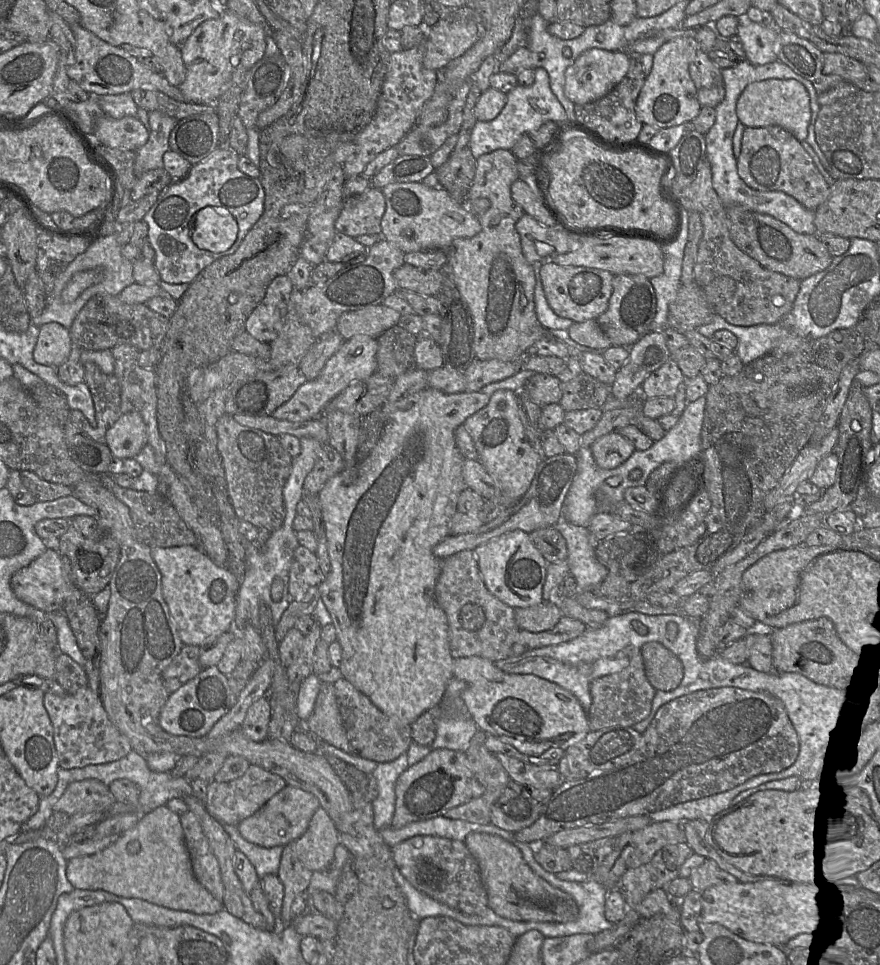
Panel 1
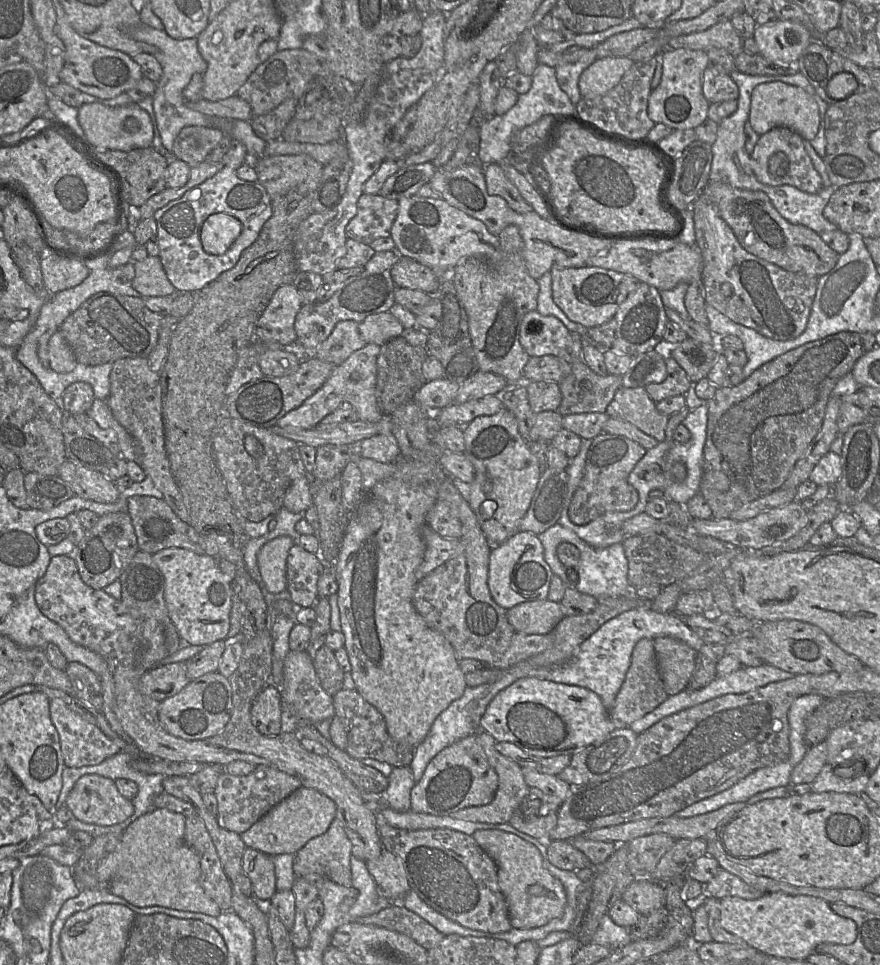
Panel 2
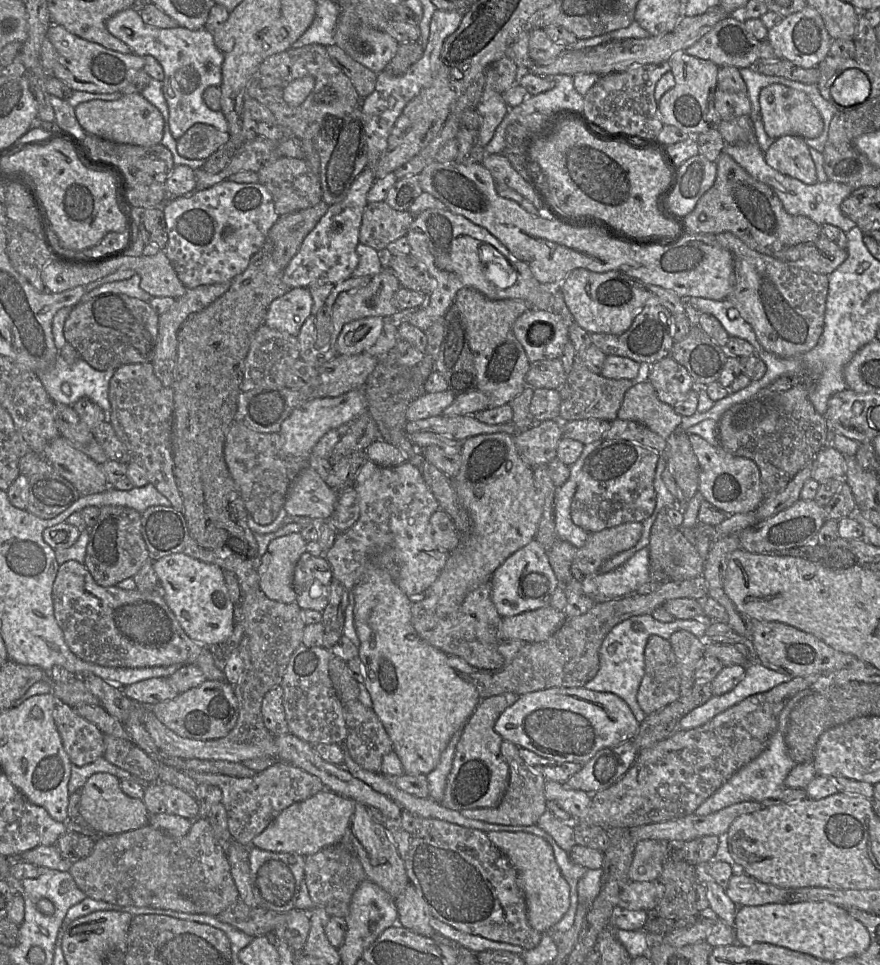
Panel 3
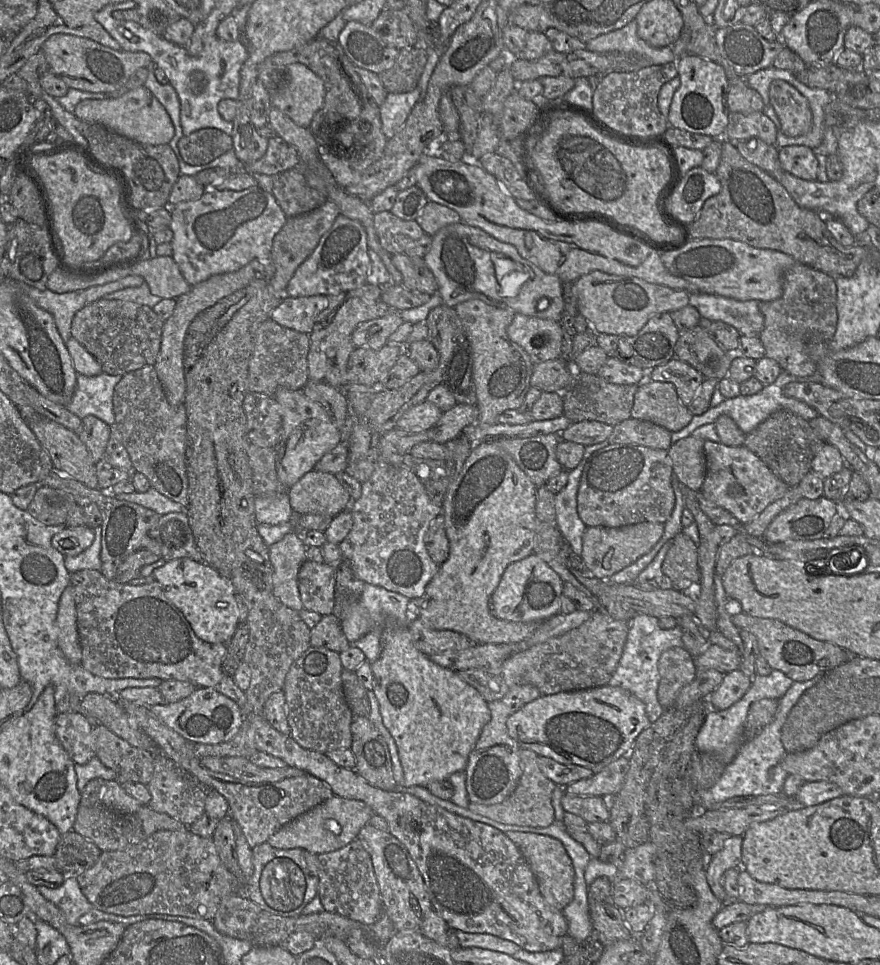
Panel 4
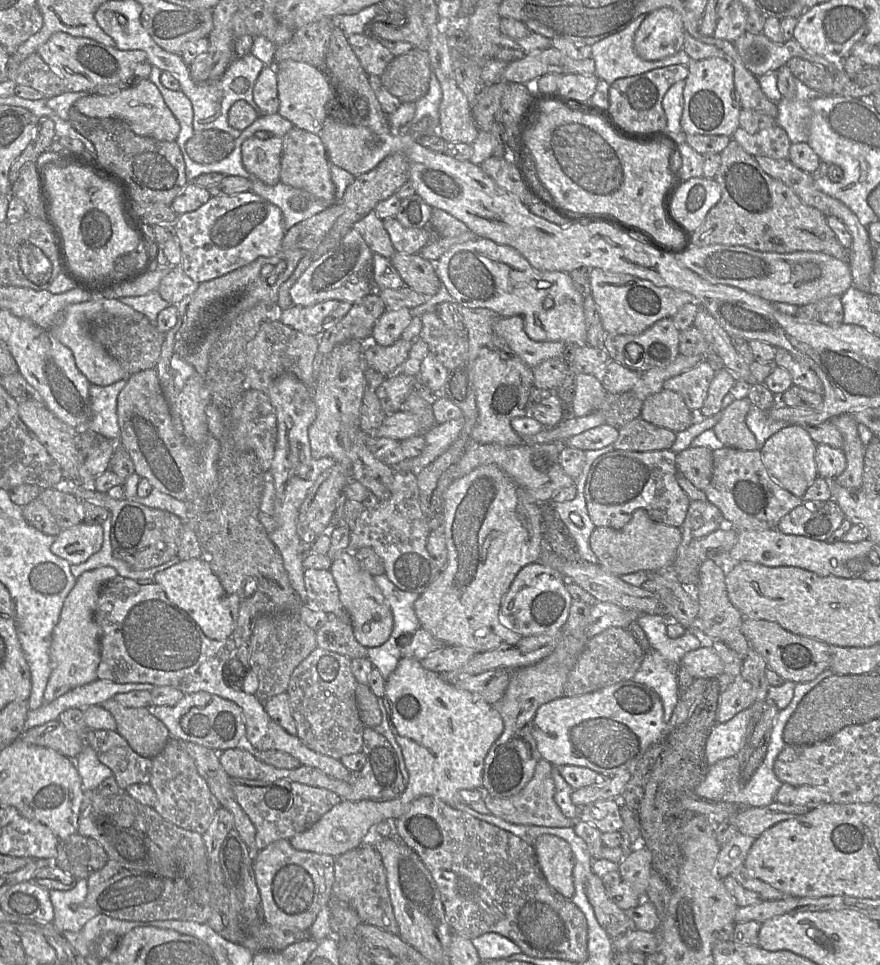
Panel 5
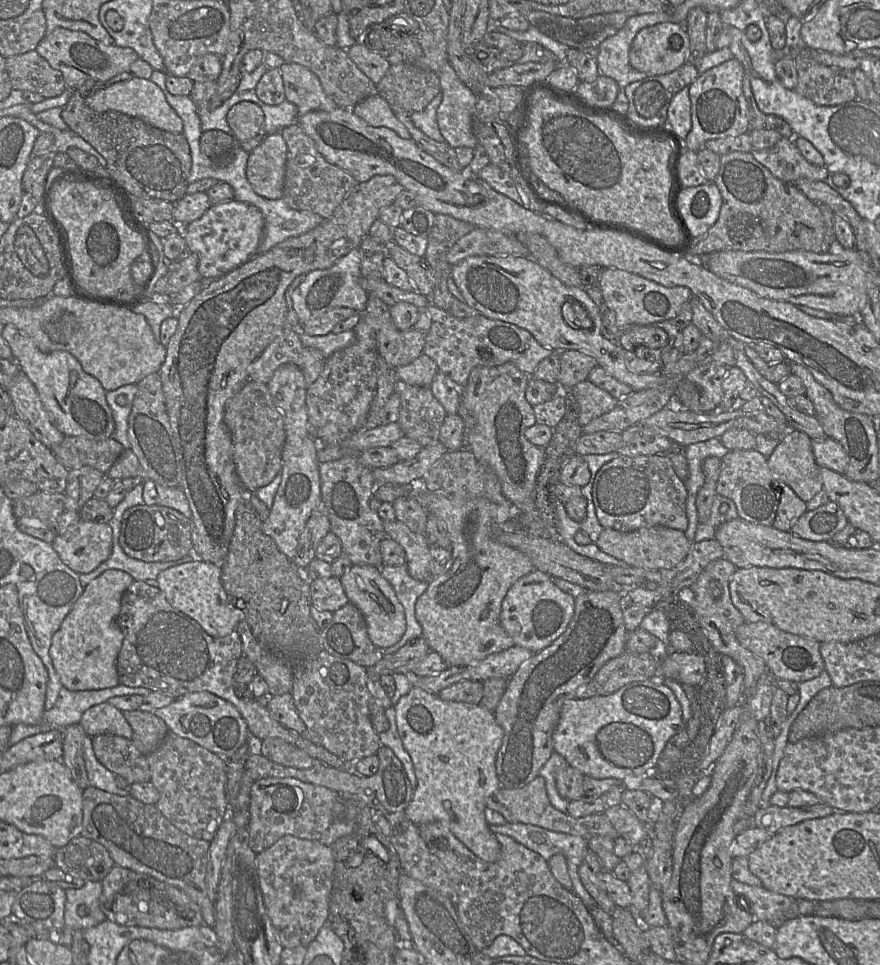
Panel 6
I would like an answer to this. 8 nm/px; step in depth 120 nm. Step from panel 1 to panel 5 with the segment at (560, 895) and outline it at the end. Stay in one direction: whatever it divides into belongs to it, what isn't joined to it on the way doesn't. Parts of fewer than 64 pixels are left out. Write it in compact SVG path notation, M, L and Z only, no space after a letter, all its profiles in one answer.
M546 834L536 839L533 848L548 884L563 897L571 899L575 892L572 876L574 856L569 844Z

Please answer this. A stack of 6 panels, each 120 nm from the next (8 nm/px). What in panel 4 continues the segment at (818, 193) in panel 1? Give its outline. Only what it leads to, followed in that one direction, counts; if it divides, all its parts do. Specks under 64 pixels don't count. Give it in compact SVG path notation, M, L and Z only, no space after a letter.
M788 145L778 150L781 167L807 181L817 180L818 159L814 150L805 145Z

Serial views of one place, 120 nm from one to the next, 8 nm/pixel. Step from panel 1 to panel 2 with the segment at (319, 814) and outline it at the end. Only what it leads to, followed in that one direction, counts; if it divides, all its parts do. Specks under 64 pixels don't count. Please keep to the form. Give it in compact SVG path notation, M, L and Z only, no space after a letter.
M335 818L328 830L310 839L296 856L296 863L345 886L351 885L352 844L345 829Z

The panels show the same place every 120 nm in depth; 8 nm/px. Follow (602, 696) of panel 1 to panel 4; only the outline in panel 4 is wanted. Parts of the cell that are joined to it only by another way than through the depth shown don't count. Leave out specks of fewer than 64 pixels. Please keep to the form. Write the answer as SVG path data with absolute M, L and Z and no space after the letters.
M673 647L661 654L657 698L664 710L673 707L679 692L693 681L697 670L694 657L683 647Z

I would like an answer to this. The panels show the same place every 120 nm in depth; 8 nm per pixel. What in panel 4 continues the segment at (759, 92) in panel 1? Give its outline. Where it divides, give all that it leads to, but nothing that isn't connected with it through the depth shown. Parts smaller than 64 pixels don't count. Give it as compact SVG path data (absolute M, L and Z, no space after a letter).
M774 80L769 87L769 103L774 108L780 130L789 137L807 134L813 124L809 102L794 86L784 80Z

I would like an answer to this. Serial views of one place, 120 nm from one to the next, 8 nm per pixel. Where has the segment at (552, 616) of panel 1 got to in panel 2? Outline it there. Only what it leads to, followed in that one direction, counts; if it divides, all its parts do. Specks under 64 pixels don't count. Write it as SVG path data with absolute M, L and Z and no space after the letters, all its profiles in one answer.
M534 600L507 610L507 620L516 633L542 635L553 631L564 617L558 602Z

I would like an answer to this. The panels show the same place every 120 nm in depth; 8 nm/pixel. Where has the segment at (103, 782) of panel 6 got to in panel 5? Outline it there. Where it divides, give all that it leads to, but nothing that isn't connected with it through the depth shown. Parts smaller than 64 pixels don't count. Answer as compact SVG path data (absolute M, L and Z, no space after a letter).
M88 744L74 761L84 791L96 790L104 779L113 776L111 769L99 761L95 751Z

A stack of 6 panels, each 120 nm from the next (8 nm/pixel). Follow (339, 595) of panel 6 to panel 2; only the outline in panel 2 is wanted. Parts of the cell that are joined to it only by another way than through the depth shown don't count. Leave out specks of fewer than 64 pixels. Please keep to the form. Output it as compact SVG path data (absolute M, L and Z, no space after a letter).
M299 544L289 550L287 557L287 589L297 608L314 607L319 599L317 583L325 572L325 565L314 553Z

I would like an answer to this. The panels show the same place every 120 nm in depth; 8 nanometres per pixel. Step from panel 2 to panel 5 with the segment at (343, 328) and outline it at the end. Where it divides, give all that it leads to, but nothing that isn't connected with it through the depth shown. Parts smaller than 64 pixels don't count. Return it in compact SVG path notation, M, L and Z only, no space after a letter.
M409 308L387 309L373 327L370 342L381 346L394 344L412 319Z

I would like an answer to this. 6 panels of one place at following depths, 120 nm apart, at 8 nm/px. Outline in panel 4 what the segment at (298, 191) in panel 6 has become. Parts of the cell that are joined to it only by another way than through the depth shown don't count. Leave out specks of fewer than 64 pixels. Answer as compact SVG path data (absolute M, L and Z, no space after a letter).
M277 135L268 140L267 151L262 158L244 164L249 173L275 176L300 166L300 158L297 150Z

